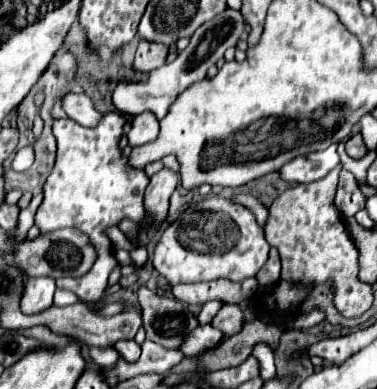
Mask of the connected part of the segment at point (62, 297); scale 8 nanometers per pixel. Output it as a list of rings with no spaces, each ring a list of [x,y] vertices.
[[[57,288],[57,290],[55,291],[53,304],[55,306],[63,307],[74,304],[77,301],[78,301],[78,297],[73,292],[65,289]]]

